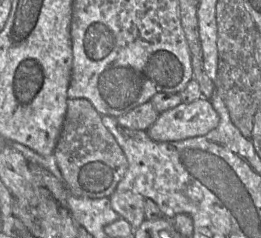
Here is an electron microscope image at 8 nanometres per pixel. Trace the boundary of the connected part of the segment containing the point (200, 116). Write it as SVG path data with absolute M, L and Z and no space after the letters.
M201 97L160 113L146 133L156 142L180 141L205 135L218 123L219 115L210 99Z

